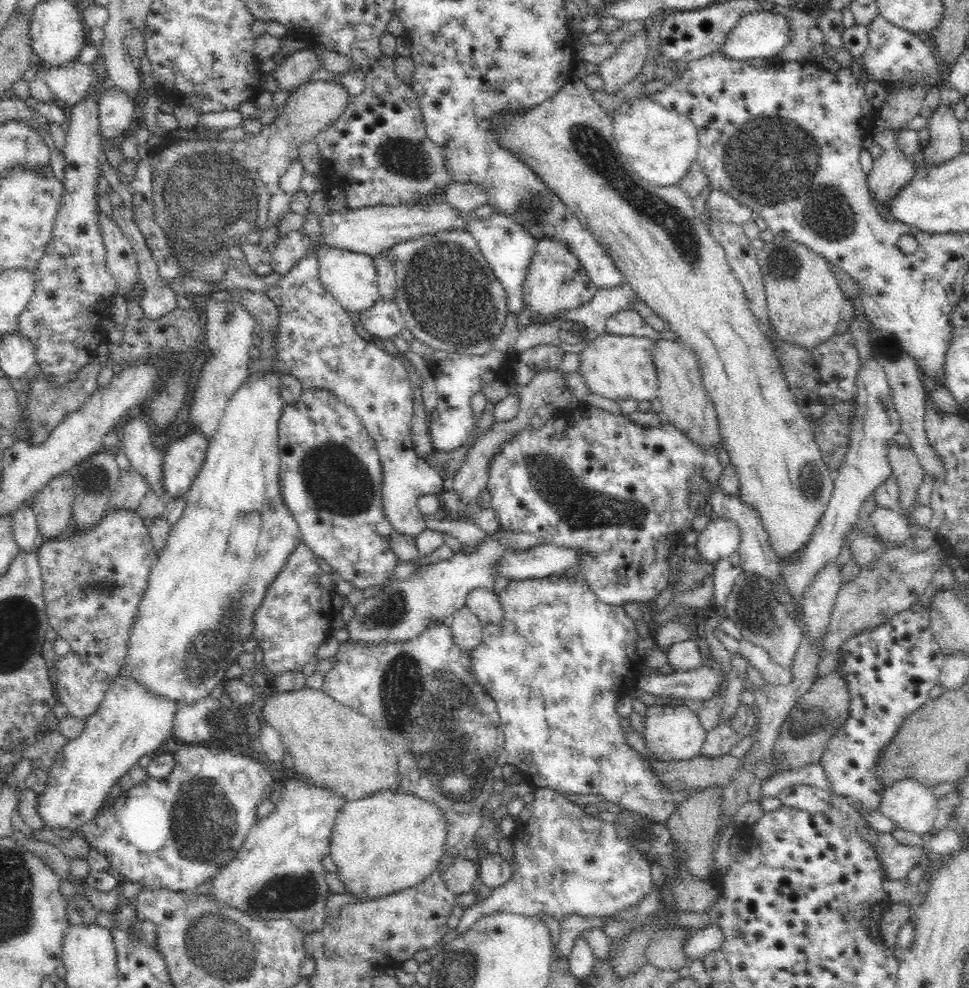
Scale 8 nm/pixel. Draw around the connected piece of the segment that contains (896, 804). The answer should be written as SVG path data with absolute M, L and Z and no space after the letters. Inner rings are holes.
M903 778L894 781L884 790L880 812L890 817L899 828L922 836L930 832L932 824L936 820L936 813L938 812L936 804L938 804L938 799L932 794L931 786L924 785L920 780L914 778Z

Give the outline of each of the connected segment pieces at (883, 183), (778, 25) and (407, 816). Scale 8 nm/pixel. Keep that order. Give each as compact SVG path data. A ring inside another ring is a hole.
M886 130L872 134L873 144L881 146L882 154L874 161L866 179L872 207L880 212L891 210L896 198L916 174L915 158L898 153L896 135Z
M772 9L742 11L732 28L726 33L718 52L732 61L746 62L754 58L773 58L788 44L789 25L783 15Z
M380 790L370 797L346 802L341 806L329 834L328 853L336 864L334 874L354 900L376 900L416 886L441 863L446 831L442 813L431 802L404 792Z

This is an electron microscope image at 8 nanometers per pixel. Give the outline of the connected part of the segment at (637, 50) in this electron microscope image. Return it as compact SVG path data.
M646 31L638 32L618 44L618 54L616 56L612 54L608 60L598 65L602 77L600 90L614 97L620 88L633 81L636 74L642 73L647 49Z

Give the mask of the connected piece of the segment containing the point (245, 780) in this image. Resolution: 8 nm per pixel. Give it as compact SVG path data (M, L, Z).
M218 742L184 743L180 748L176 745L173 758L175 765L168 776L160 779L149 777L140 781L137 785L119 794L112 802L100 807L94 820L79 829L89 846L106 856L110 862L110 868L107 870L110 874L116 875L120 882L136 882L142 891L165 889L172 891L172 893L195 892L196 888L203 886L206 880L211 880L213 876L216 876L216 873L235 857L246 840L249 830L259 821L257 808L263 800L264 786L272 785L279 776L272 770L264 768L265 766L260 761L250 758L247 753L243 754L234 744L220 744Z

